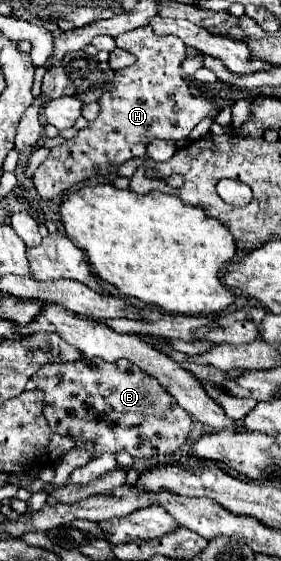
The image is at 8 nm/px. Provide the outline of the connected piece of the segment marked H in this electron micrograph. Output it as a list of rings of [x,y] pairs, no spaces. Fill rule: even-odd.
[[[142,26],[120,34],[116,44],[118,48],[132,52],[138,60],[114,74],[112,88],[98,100],[98,118],[88,122],[88,126],[74,138],[52,148],[48,158],[34,172],[34,188],[46,200],[68,192],[72,186],[88,178],[108,176],[126,160],[146,156],[146,146],[156,138],[174,142],[186,140],[204,116],[216,118],[218,114],[218,108],[212,106],[212,102],[190,94],[180,70],[180,64],[186,58],[186,46],[180,38],[156,36],[148,26]]]

